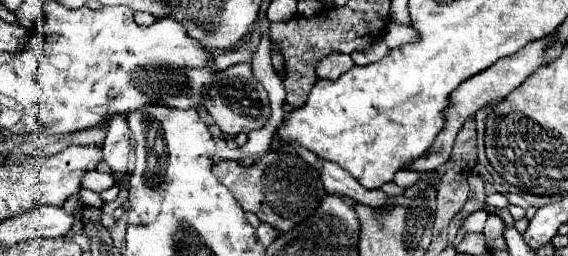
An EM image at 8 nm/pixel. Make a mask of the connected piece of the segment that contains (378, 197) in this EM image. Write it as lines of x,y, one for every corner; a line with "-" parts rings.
323,161
323,167
319,169
321,181
327,189
327,193
337,193
351,197
357,203
369,205
369,207
385,207
389,203
389,197
381,189
363,189
347,171
339,169
335,163

